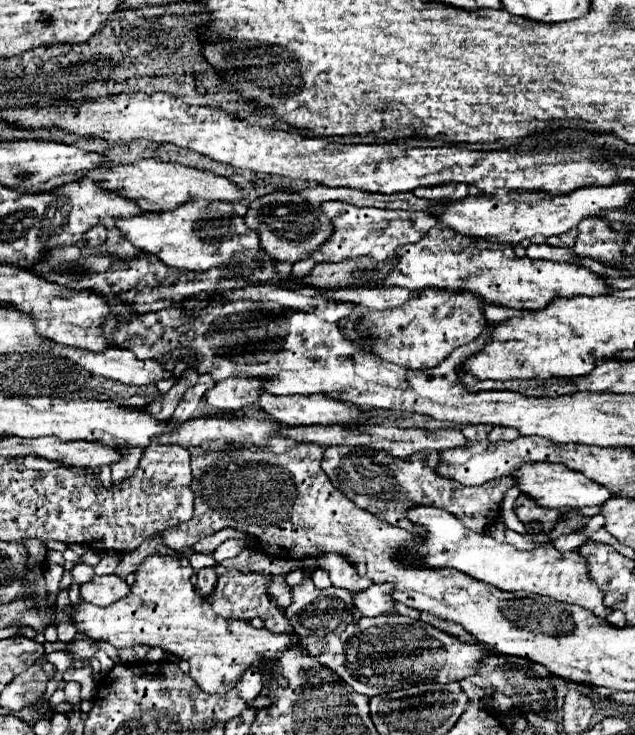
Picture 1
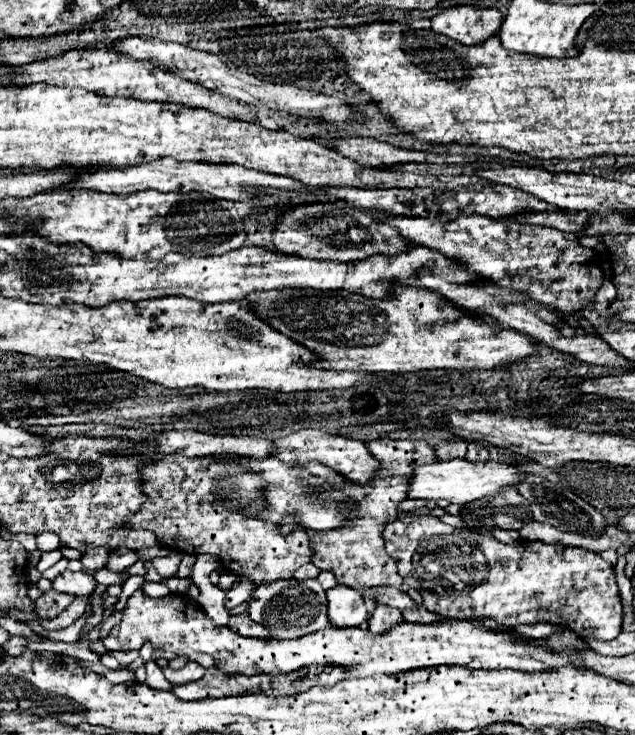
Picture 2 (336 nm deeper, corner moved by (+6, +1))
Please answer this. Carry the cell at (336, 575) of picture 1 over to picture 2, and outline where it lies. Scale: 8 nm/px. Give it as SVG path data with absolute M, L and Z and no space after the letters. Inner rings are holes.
M336 586L326 592L328 596L328 622L334 628L354 628L360 626L368 612L364 598L358 590L346 586Z

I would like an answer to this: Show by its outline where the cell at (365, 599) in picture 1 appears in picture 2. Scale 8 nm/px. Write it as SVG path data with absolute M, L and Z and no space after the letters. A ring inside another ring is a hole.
M376 606L374 616L370 620L370 630L374 634L384 634L386 630L390 630L392 626L396 626L398 622L402 622L402 614L398 608L390 608L390 606Z

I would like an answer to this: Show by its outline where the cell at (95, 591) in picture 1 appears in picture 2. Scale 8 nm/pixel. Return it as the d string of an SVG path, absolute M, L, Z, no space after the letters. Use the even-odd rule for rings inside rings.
M64 570L52 584L56 592L74 594L74 596L90 596L96 588L96 580L90 578L90 574L72 572L72 570Z

